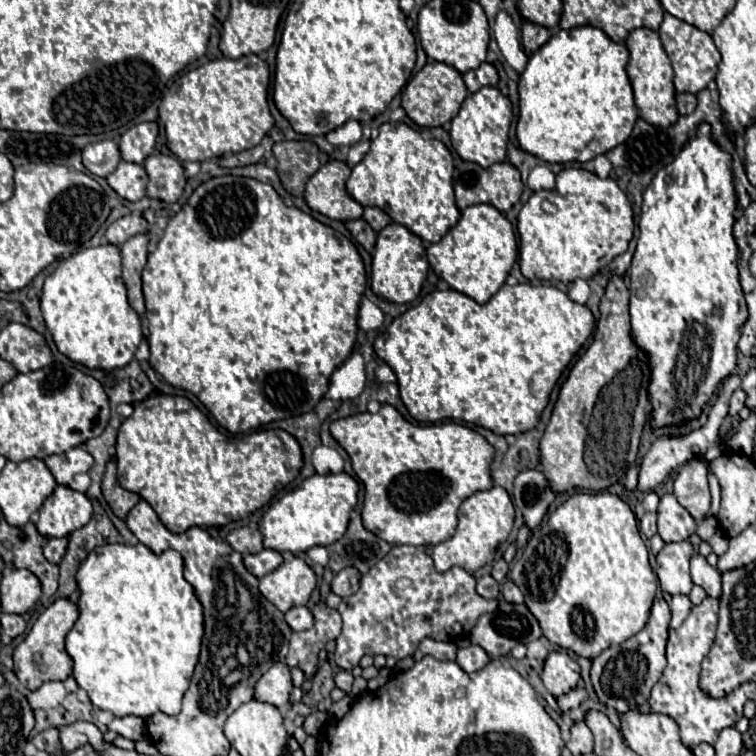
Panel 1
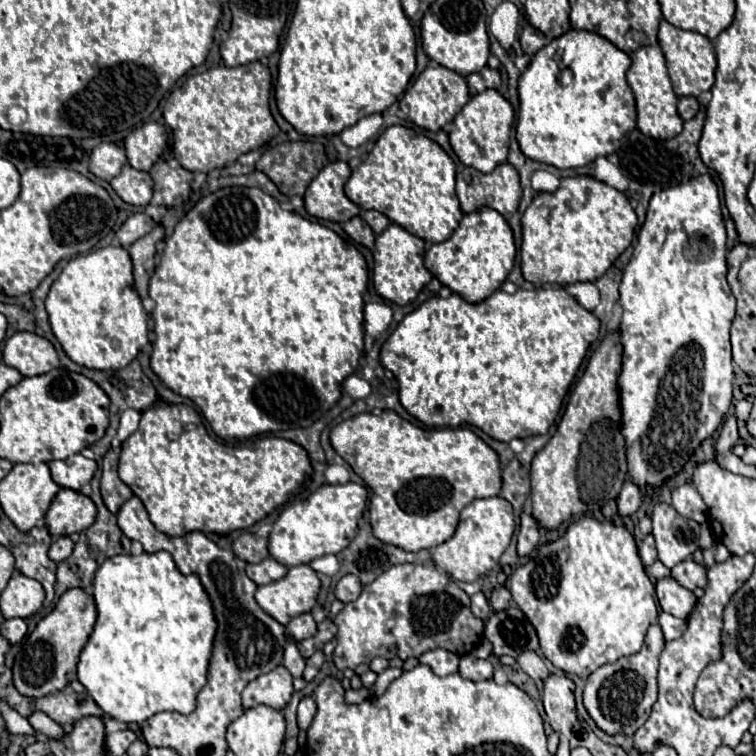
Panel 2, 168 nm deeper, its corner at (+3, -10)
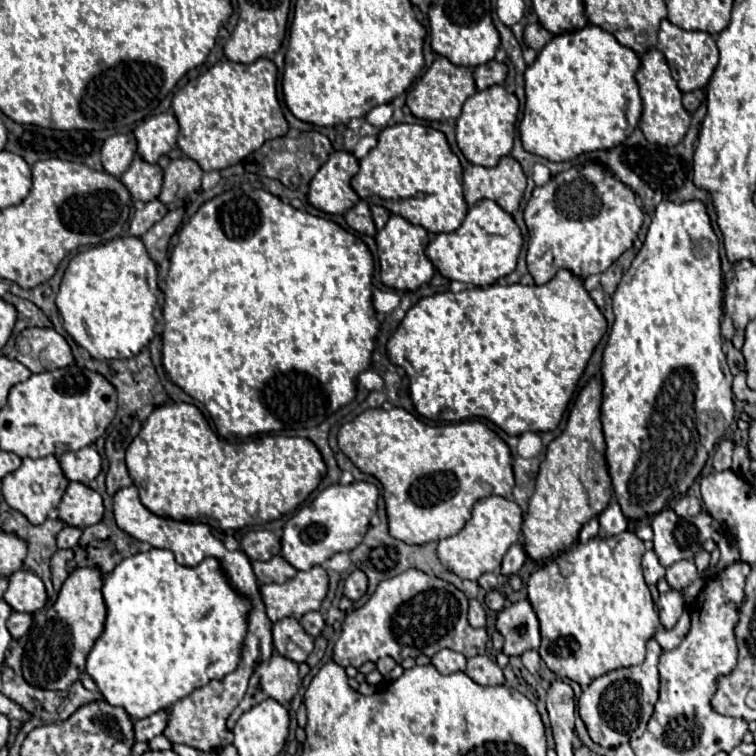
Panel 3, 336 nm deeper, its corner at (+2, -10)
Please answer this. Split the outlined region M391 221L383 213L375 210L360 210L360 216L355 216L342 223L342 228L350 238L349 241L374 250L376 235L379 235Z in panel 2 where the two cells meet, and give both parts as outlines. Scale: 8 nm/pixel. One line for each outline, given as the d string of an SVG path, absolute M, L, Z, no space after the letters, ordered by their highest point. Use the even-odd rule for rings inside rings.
M360 210L360 216L375 232L375 236L382 233L391 223L387 216L375 210Z
M355 216L353 219L349 219L347 222L342 223L342 228L350 238L349 241L358 246L362 245L369 250L375 248L375 232L371 227L361 219L361 216Z

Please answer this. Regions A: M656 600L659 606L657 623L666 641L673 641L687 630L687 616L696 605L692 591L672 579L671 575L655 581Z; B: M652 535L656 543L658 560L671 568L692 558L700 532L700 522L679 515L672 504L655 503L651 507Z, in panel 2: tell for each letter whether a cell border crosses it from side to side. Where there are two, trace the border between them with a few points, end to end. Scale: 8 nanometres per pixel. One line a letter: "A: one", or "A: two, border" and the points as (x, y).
A: two, border (659, 611), (669, 612), (685, 620)
B: one

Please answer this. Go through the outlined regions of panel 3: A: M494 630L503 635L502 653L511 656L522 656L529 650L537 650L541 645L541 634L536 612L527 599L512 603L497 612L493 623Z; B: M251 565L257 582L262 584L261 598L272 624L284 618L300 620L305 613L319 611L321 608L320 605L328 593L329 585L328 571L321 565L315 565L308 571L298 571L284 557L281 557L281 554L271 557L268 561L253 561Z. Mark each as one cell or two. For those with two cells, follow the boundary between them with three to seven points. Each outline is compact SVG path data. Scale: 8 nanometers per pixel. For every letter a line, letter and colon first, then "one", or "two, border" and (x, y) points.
A: one
B: two, border (298, 571), (292, 578), (284, 582), (262, 584)

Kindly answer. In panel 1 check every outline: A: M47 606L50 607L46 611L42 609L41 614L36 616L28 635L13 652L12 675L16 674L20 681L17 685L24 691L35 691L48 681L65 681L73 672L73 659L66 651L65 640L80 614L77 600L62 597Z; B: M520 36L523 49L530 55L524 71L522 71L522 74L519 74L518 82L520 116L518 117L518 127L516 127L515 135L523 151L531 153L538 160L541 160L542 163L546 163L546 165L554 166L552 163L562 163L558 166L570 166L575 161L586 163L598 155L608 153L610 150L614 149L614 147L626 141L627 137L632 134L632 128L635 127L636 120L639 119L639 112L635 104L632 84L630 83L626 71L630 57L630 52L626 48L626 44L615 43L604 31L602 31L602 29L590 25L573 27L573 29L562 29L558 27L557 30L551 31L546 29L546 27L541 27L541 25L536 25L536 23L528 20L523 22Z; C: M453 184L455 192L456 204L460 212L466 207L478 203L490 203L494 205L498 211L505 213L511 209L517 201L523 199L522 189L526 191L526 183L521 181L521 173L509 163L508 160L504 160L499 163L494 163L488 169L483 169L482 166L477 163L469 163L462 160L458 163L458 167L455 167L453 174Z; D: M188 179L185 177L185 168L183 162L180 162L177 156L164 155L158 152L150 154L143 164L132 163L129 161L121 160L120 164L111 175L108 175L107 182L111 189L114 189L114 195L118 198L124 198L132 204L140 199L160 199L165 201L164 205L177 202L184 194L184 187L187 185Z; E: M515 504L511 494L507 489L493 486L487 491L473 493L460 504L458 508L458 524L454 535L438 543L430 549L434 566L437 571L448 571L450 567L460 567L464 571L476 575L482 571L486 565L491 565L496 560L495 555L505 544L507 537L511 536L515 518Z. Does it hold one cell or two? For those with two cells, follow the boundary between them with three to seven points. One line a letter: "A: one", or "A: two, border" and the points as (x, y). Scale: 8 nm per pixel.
A: one
B: two, border (552, 31), (549, 38), (530, 55)
C: one
D: two, border (143, 164), (142, 166), (148, 178), (146, 198)
E: one

